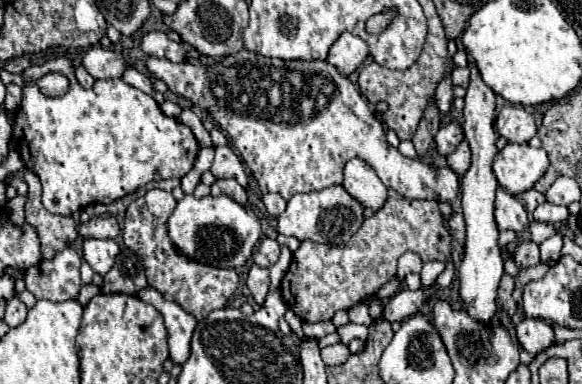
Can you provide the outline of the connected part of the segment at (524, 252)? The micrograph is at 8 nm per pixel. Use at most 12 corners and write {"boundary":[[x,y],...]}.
{"boundary":[[522,241],[514,251],[520,267],[538,265],[540,251],[534,241]]}

